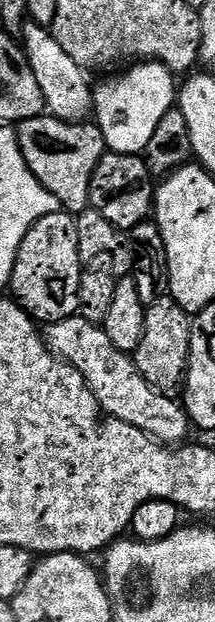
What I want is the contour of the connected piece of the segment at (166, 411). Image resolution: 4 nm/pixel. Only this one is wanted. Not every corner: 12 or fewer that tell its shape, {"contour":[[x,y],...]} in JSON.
{"contour":[[52,322],[45,341],[87,381],[104,415],[164,444],[187,411],[154,390],[102,325]]}

